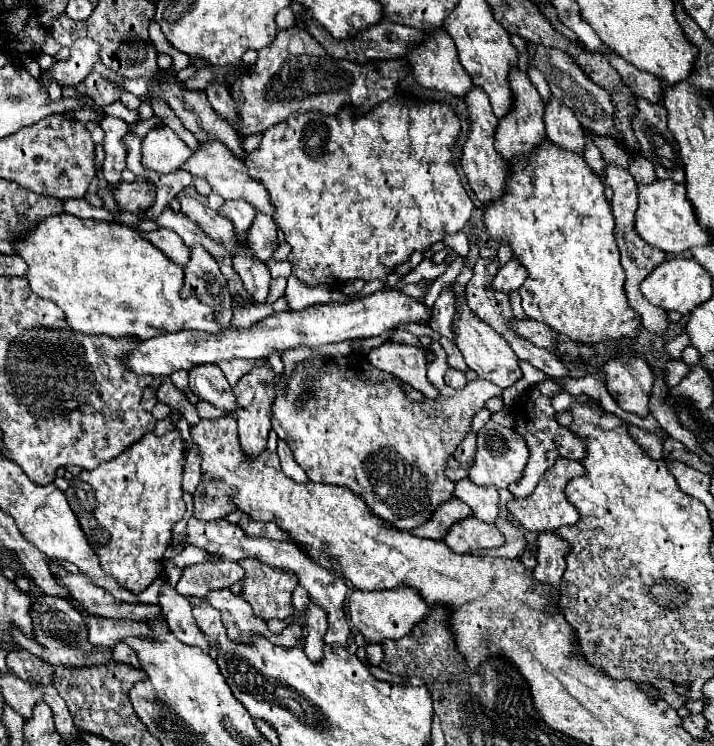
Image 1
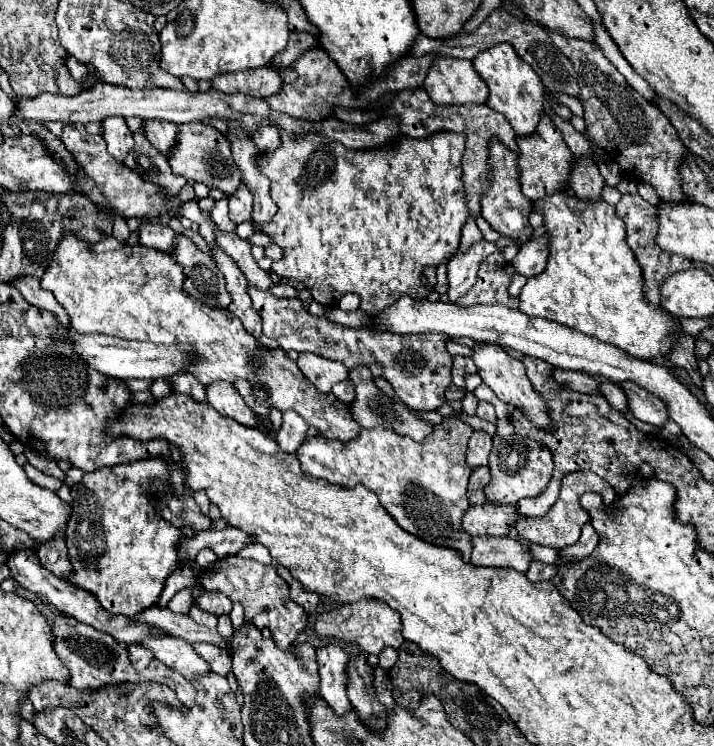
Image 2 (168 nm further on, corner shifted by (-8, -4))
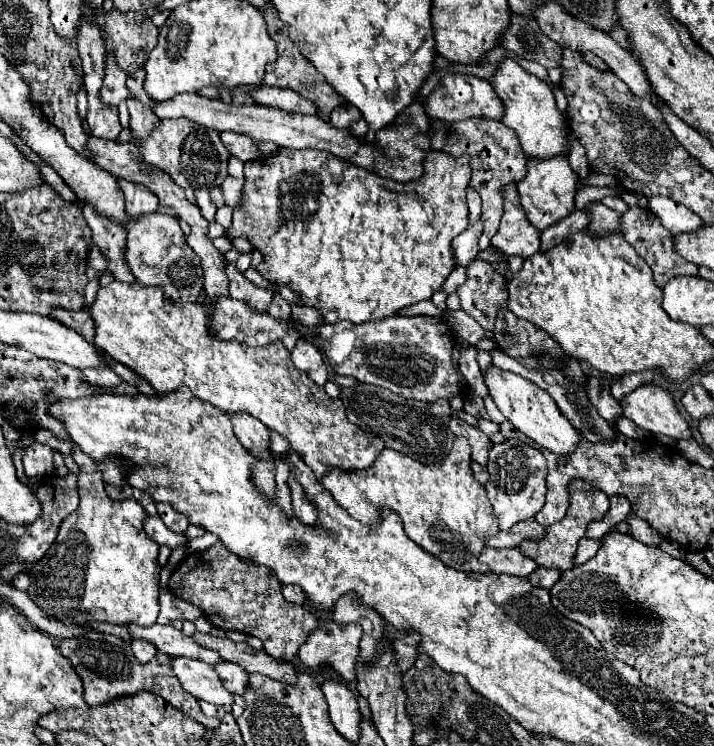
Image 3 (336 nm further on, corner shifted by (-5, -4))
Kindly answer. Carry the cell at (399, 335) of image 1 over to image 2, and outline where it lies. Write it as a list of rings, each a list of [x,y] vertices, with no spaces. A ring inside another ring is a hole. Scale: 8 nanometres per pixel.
[[[249,286],[253,308],[263,318],[263,334],[279,344],[281,350],[315,352],[323,358],[343,362],[347,370],[379,364],[383,378],[391,384],[397,396],[415,410],[437,410],[445,402],[445,390],[451,386],[453,358],[447,352],[445,334],[391,334],[389,330],[347,328],[333,324],[323,316],[313,316],[303,310],[297,298],[275,298],[271,292]]]

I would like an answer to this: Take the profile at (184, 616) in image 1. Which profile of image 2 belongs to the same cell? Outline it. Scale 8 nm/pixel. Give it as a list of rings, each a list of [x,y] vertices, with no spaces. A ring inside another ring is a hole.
[[[199,642],[199,644],[193,644],[195,652],[209,662],[211,670],[221,674],[223,678],[227,678],[227,674],[231,672],[231,654],[219,646],[213,646],[213,644],[205,644],[205,642]]]

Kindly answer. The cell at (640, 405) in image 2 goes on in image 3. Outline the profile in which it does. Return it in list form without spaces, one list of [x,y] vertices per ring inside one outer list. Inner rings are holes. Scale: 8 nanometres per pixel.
[[[654,384],[638,386],[634,392],[624,396],[620,406],[626,418],[648,432],[666,434],[676,440],[692,436],[672,396]]]

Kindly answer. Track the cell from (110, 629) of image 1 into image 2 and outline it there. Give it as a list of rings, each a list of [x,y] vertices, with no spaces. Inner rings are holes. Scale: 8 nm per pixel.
[[[165,636],[165,638],[147,638],[143,640],[143,644],[155,654],[157,660],[179,672],[183,678],[189,678],[189,682],[193,682],[197,676],[211,672],[207,662],[193,650],[189,642]]]

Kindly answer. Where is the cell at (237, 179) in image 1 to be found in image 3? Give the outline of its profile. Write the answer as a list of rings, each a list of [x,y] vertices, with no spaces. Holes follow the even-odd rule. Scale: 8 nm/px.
[[[188,118],[178,120],[160,120],[158,130],[152,132],[142,142],[142,154],[148,164],[168,172],[176,184],[182,188],[214,188],[220,186],[228,178],[228,156],[230,152],[224,148],[220,134],[216,130],[208,130]]]

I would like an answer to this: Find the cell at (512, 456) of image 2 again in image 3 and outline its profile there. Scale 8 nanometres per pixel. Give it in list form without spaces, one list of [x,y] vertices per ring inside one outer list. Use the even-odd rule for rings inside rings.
[[[508,438],[502,444],[494,444],[488,460],[490,480],[486,482],[486,492],[494,510],[494,516],[500,520],[500,530],[510,530],[512,524],[520,520],[534,518],[534,514],[544,506],[546,498],[546,458],[534,446],[524,444],[522,440]]]

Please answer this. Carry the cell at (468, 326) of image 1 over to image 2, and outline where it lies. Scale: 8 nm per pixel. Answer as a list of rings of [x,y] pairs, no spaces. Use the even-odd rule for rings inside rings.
[[[479,344],[475,346],[475,352],[473,352],[473,362],[477,366],[477,374],[481,376],[481,380],[497,394],[499,400],[507,402],[507,404],[513,404],[515,408],[521,408],[523,414],[527,416],[529,422],[533,422],[539,430],[545,430],[549,432],[551,430],[551,418],[547,418],[547,402],[539,396],[539,392],[533,390],[527,374],[525,374],[525,366],[511,358],[501,346],[491,346],[491,344]]]

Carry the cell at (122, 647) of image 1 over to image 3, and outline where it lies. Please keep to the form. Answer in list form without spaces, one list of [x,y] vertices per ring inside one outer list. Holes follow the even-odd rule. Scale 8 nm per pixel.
[[[132,640],[132,652],[134,652],[134,656],[136,656],[138,662],[148,664],[154,658],[156,648],[150,642],[144,642],[144,640]]]

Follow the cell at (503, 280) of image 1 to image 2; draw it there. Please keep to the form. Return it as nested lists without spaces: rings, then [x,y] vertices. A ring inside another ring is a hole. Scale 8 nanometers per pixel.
[[[549,236],[533,238],[521,244],[521,250],[513,260],[513,268],[521,276],[527,276],[527,278],[535,276],[547,266],[547,254],[549,254]]]

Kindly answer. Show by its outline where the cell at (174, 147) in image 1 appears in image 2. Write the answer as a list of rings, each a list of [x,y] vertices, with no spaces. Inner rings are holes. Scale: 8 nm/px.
[[[143,120],[143,132],[147,134],[147,140],[163,154],[169,154],[171,146],[175,146],[177,140],[177,124],[167,120]]]

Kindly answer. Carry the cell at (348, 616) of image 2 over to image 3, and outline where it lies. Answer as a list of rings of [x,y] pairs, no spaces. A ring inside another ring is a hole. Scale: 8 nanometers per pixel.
[[[328,620],[312,630],[308,640],[300,646],[298,658],[314,672],[318,672],[322,664],[330,664],[344,680],[354,682],[361,638],[362,626],[358,622],[338,624]]]

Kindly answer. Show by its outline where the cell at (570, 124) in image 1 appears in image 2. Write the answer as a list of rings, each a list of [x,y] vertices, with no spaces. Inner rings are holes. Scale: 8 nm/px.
[[[575,160],[573,162],[573,172],[571,172],[571,190],[575,196],[581,200],[589,202],[599,202],[601,200],[601,190],[605,186],[603,176],[599,174],[599,168],[593,160]]]

